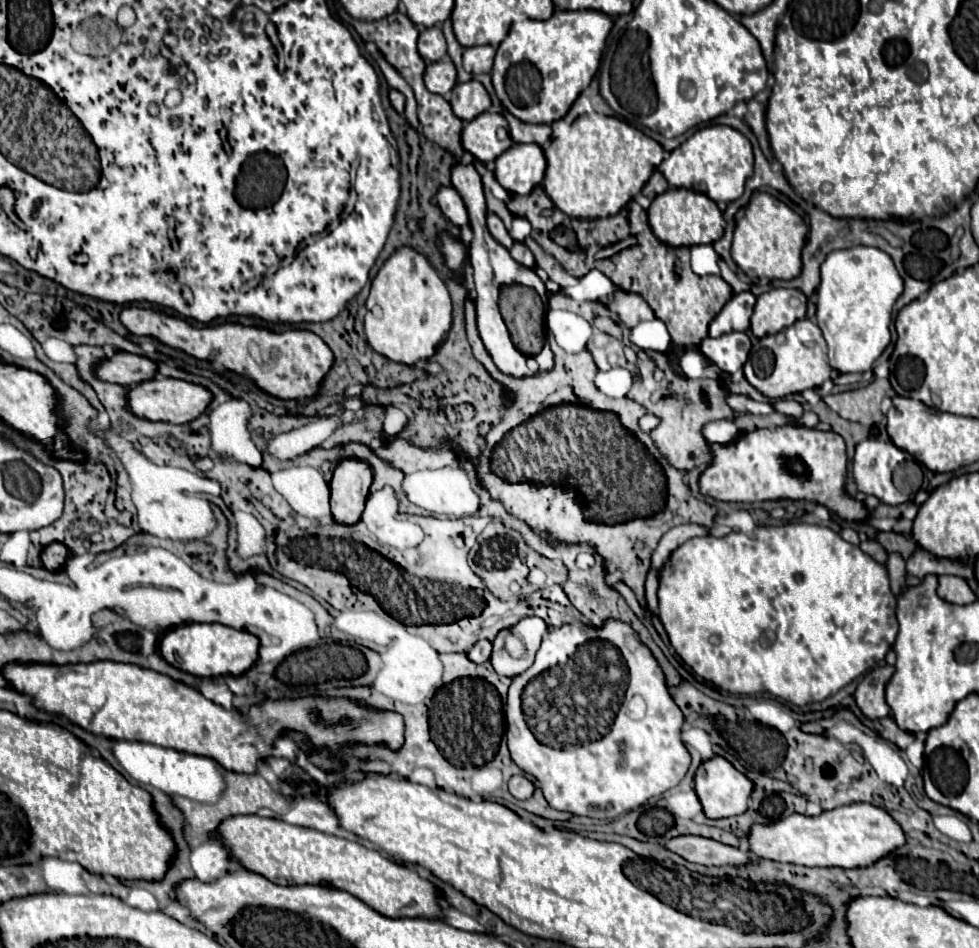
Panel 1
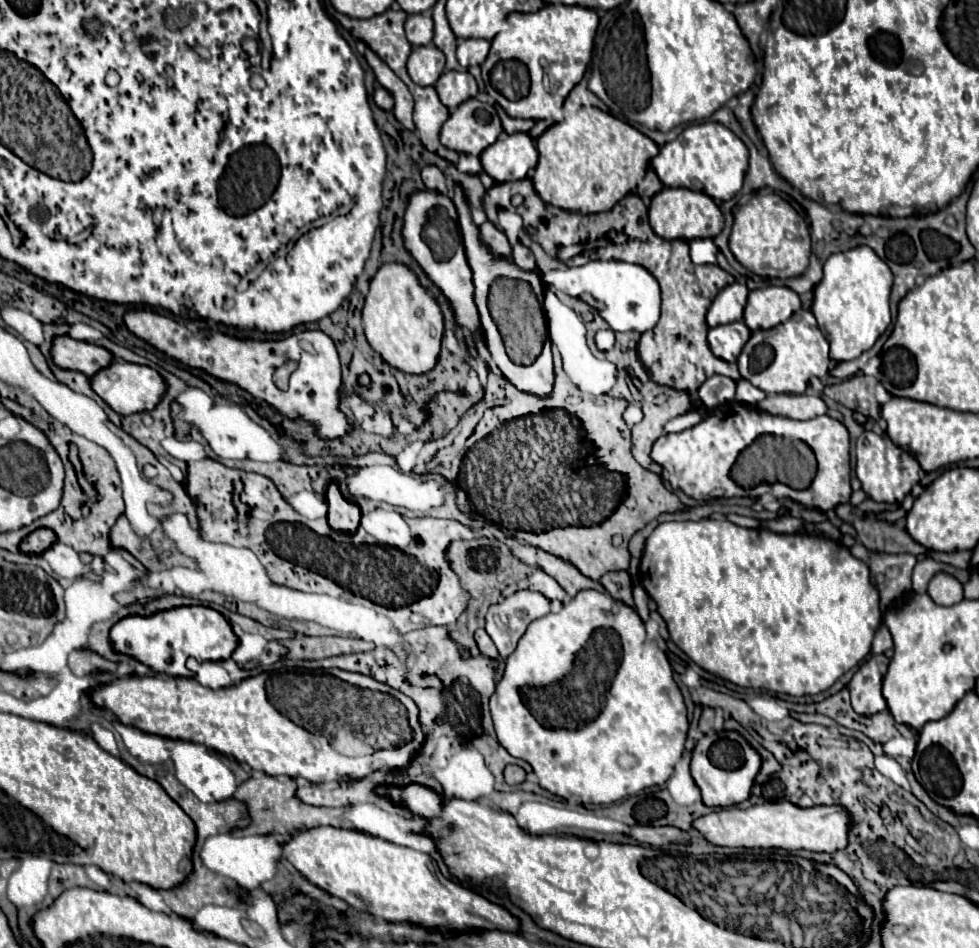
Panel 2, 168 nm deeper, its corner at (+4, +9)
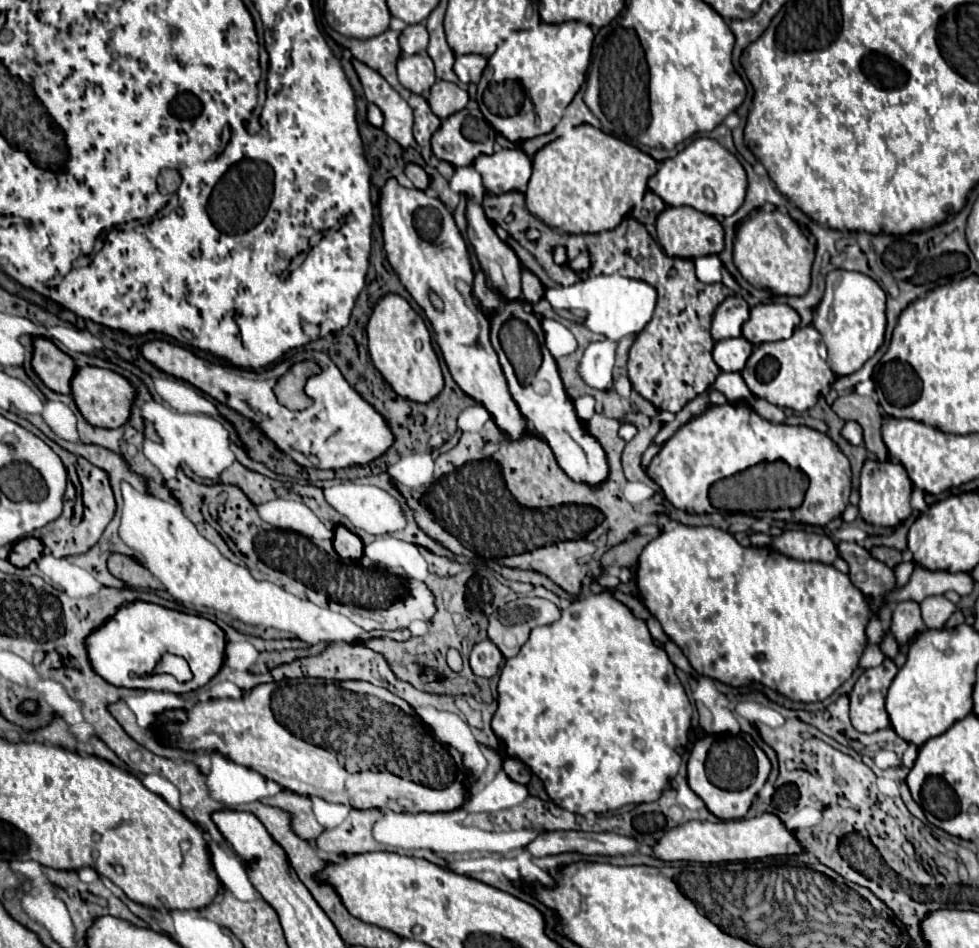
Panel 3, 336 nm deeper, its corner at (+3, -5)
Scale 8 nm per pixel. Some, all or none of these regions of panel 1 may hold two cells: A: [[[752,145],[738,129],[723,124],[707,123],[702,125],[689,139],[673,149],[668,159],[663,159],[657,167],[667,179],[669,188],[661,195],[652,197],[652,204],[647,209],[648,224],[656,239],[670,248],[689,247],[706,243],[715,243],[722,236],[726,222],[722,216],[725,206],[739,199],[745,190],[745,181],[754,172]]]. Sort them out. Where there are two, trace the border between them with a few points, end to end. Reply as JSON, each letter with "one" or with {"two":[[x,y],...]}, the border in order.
{"A":{"two":[[669,186],[684,186],[697,192],[703,192],[721,205]]}}

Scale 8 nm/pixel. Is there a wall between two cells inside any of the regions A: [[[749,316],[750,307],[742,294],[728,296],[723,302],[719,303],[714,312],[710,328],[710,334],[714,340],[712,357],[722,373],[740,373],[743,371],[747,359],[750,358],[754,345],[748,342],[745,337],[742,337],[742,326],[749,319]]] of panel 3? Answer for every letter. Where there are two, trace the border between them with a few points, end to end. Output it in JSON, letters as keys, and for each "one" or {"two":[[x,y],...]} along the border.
{"A":{"two":[[741,337],[726,337],[714,342]]}}

